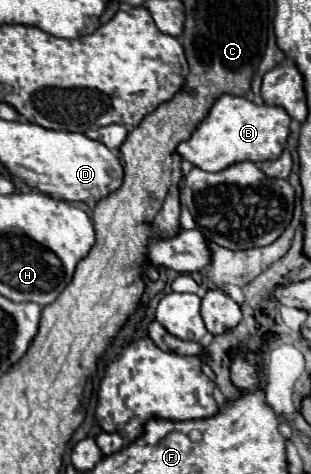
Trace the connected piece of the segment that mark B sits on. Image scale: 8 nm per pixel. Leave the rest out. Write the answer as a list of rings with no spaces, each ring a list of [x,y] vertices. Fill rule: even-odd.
[[[223,94],[189,140],[177,146],[177,154],[205,172],[221,172],[237,162],[263,162],[275,160],[285,146],[289,136],[291,118],[283,108],[277,106],[257,106],[255,102],[231,94]]]

